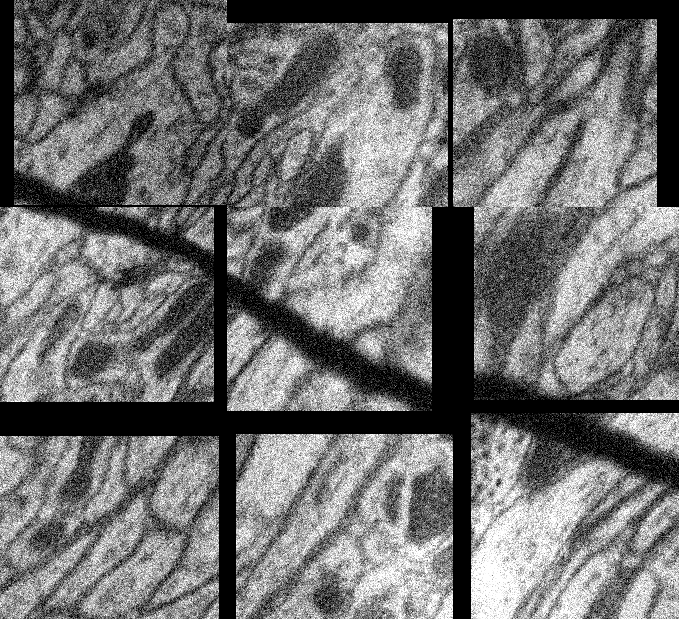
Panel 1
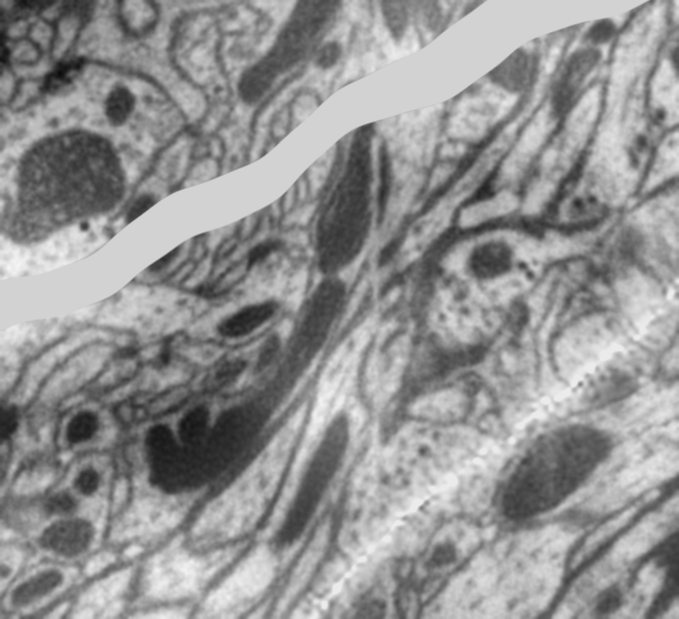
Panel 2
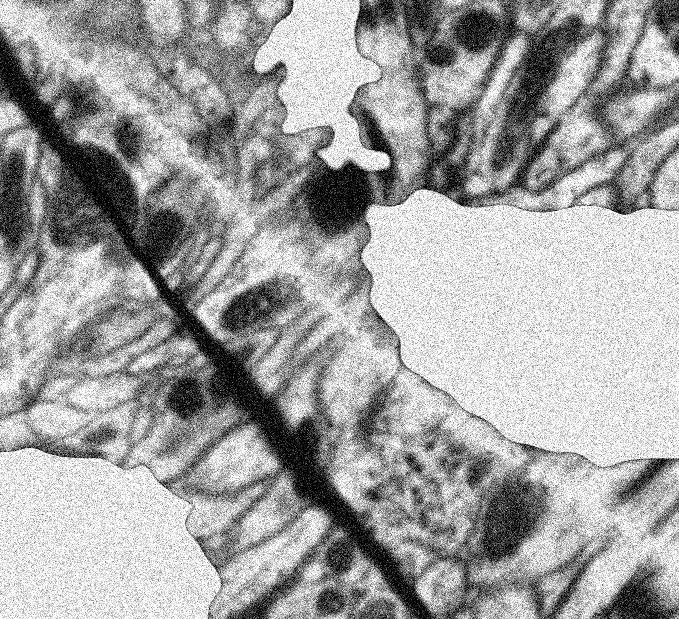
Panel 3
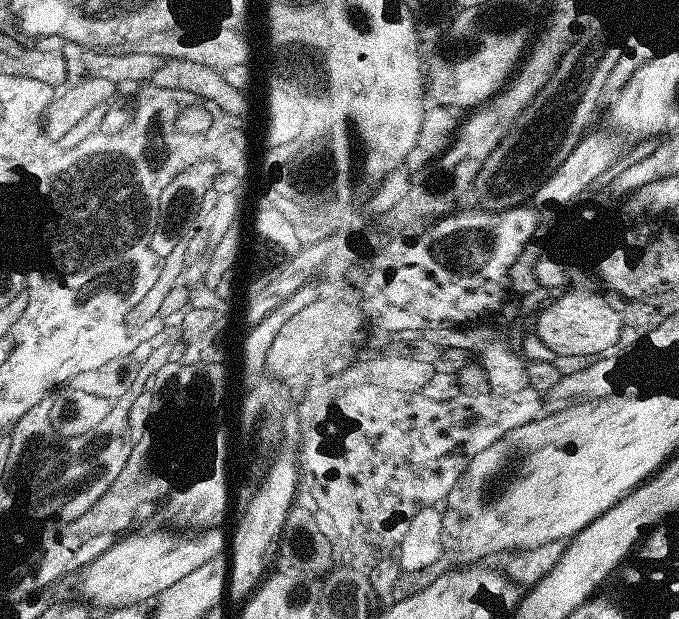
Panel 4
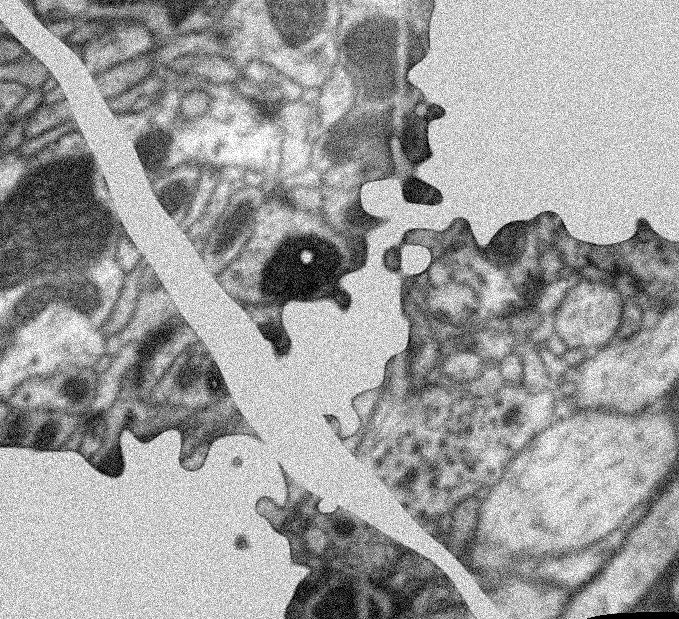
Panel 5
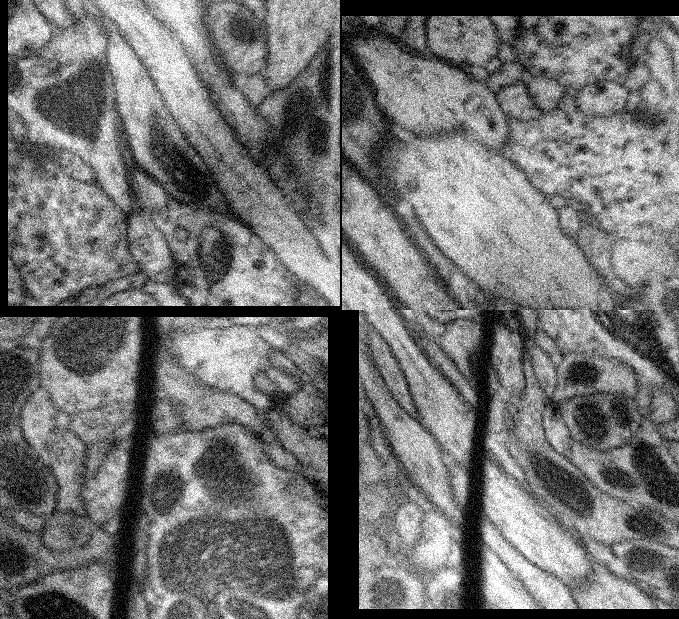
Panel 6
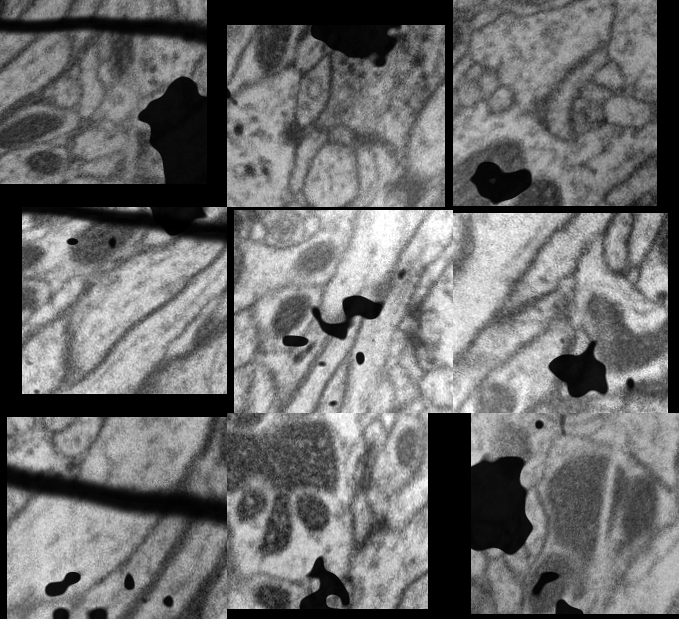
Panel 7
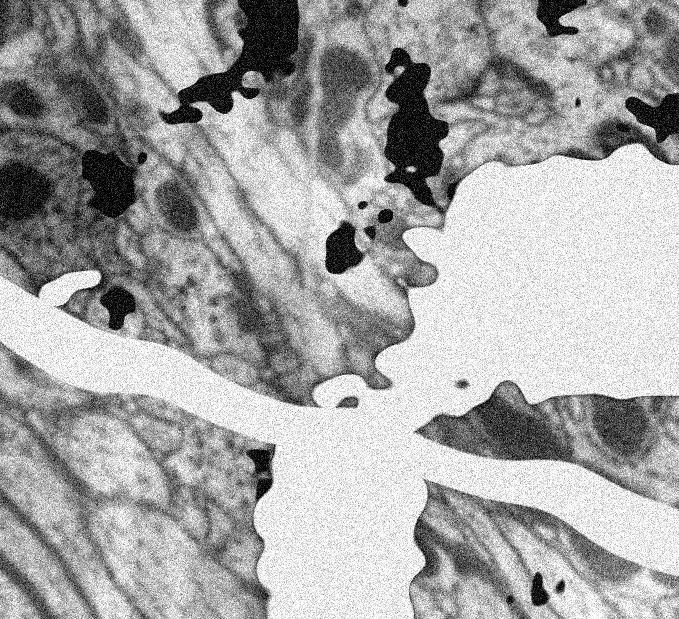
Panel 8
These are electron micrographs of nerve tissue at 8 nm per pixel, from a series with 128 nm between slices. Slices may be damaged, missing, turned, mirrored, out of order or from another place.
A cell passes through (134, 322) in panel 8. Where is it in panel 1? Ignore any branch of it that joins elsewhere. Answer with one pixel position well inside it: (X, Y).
(611, 337)

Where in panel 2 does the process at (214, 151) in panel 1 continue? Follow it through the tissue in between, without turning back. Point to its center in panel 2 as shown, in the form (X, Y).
(205, 171)

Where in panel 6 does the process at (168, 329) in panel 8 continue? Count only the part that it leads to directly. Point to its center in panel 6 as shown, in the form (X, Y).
(502, 21)

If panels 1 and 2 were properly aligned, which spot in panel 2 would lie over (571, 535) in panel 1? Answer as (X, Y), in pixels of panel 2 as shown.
(571, 564)

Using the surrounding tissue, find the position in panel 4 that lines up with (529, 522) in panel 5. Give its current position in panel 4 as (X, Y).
(481, 527)

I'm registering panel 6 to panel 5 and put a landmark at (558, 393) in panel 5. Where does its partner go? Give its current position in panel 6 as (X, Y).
(493, 108)

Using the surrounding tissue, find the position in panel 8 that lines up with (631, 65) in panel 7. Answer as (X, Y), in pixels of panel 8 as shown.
(474, 68)

